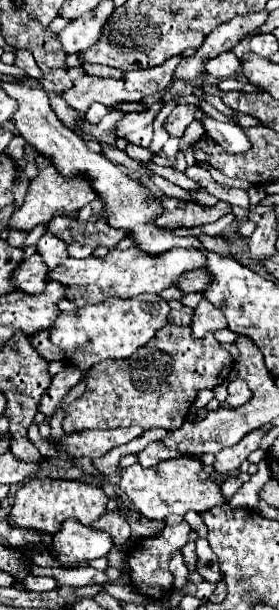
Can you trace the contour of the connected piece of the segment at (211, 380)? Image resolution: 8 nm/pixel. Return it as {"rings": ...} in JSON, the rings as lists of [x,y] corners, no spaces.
{"rings":[[[167,323],[157,337],[133,357],[125,361],[101,361],[89,369],[85,393],[63,409],[63,431],[81,433],[89,429],[117,429],[131,425],[175,431],[185,423],[197,391],[221,385],[231,371],[233,359],[213,333],[193,339],[191,327]]]}

